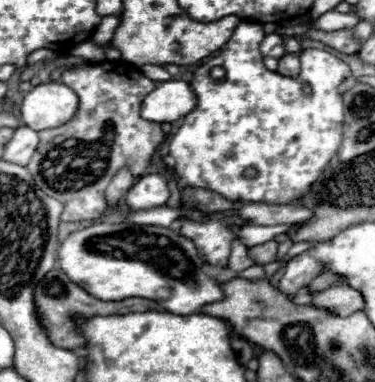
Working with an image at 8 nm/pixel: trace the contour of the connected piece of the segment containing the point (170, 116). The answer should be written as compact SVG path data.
M183 80L159 82L141 106L141 116L151 122L175 122L195 108L195 94Z

